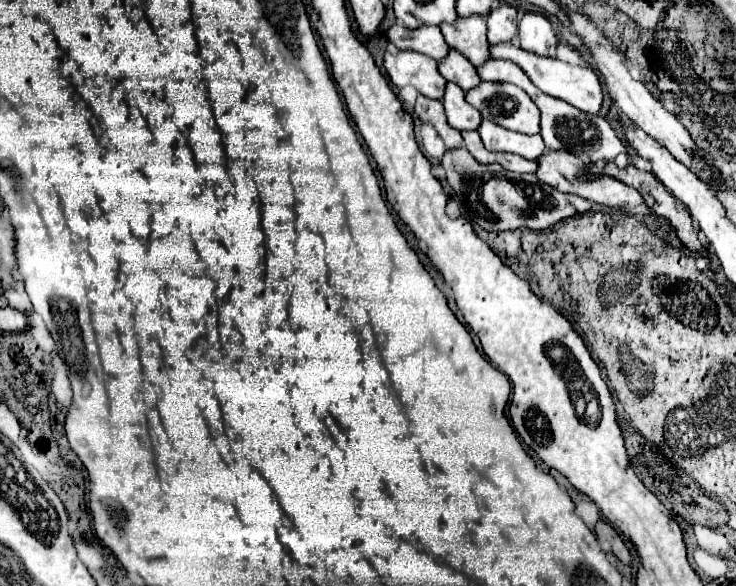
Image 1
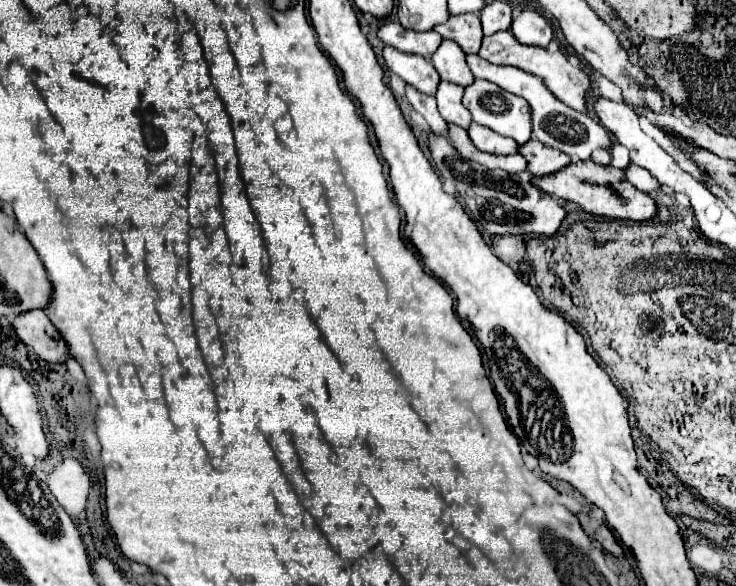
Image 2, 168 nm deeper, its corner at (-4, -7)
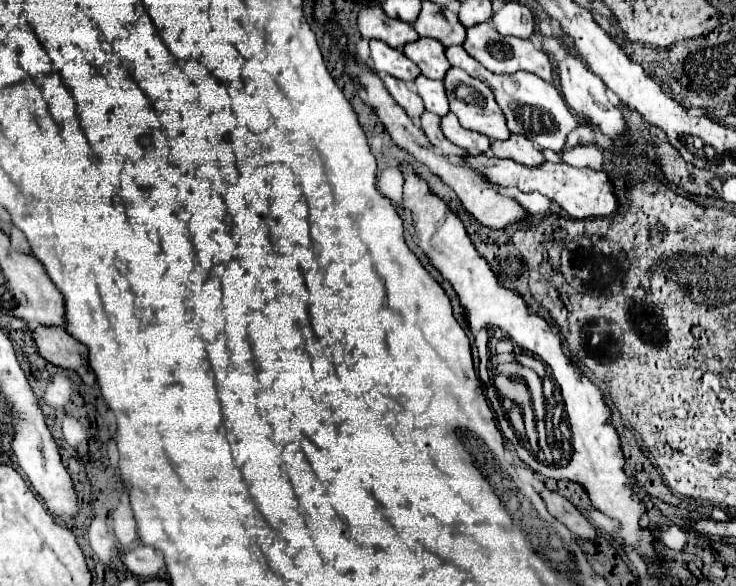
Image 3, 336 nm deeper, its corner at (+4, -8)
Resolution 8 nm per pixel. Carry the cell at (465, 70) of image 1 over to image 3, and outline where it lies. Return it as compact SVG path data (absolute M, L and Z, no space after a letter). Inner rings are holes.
M420 37L418 41L414 41L412 45L406 45L404 47L404 55L408 59L412 59L422 75L426 75L428 79L438 79L442 81L448 73L448 69L452 67L450 61L446 59L446 53L444 53L444 45L436 39L428 39L428 37Z

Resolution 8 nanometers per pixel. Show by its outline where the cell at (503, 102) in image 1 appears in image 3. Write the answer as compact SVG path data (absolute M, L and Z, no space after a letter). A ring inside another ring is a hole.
M452 67L450 73L444 77L444 85L446 85L448 101L450 101L450 111L460 119L460 125L464 129L472 129L472 131L484 133L490 139L500 139L500 141L506 141L510 137L510 129L506 125L506 117L502 113L502 109L498 107L492 89L486 83L470 77L462 69Z

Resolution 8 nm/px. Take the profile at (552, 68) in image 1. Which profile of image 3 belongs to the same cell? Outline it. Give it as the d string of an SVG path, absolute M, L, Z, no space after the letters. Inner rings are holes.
M486 21L484 25L474 25L468 27L468 37L464 41L464 49L468 51L470 57L480 61L488 71L492 73L516 73L516 71L530 71L544 81L554 81L554 65L548 59L548 55L542 49L536 49L532 41L528 39L518 39L518 37L504 37L496 31L492 21Z

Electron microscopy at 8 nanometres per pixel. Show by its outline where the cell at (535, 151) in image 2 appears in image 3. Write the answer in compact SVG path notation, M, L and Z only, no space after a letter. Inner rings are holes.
M512 135L508 141L492 141L492 151L498 159L512 159L526 167L538 167L546 161L542 151L520 135Z

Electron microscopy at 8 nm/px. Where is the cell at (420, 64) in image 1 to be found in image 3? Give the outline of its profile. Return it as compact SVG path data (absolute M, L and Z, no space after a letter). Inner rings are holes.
M378 39L370 41L370 57L374 59L378 71L384 71L400 81L410 83L420 75L420 69L402 51L396 51Z

